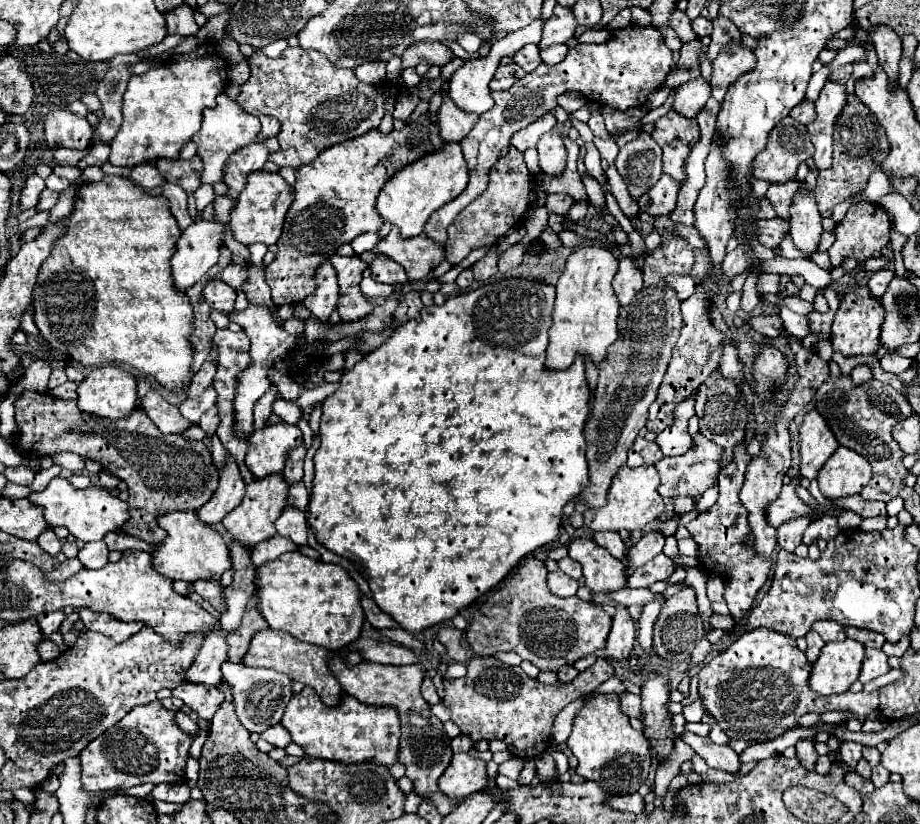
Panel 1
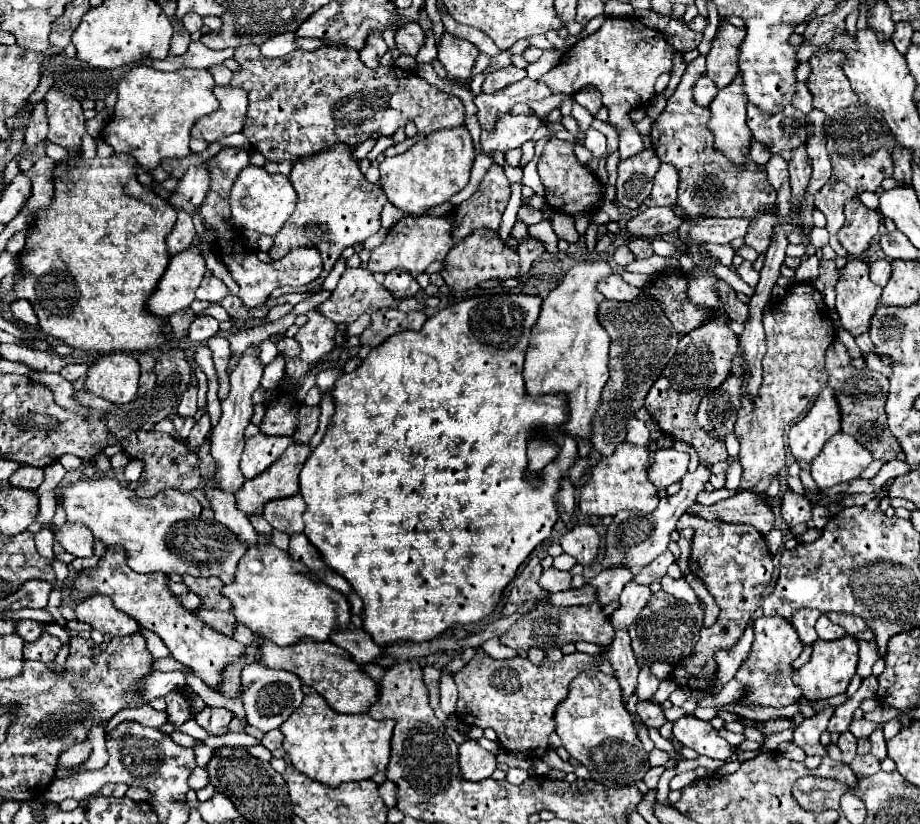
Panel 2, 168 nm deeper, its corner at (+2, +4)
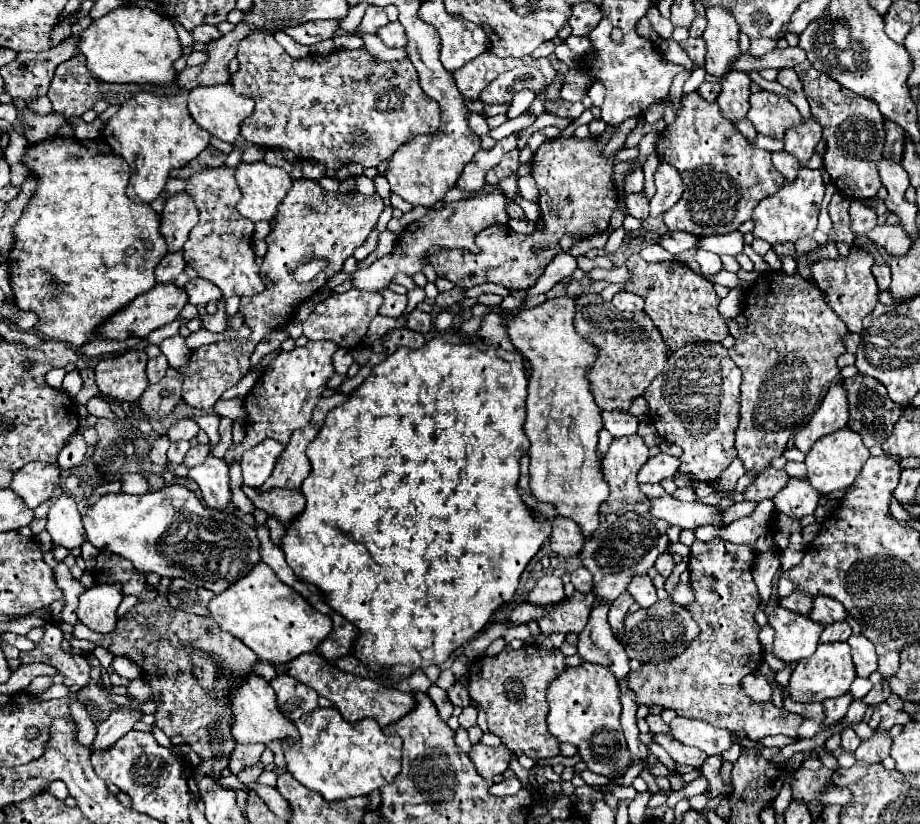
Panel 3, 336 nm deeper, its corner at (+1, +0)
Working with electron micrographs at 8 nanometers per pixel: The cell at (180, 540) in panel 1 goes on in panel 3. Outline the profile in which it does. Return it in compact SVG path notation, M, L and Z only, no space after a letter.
M180 483L144 495L106 493L94 507L80 501L78 509L86 527L86 539L98 549L108 549L130 559L142 573L152 571L170 579L180 577L198 587L222 593L260 561L260 541L254 527L238 517L206 509L194 491Z

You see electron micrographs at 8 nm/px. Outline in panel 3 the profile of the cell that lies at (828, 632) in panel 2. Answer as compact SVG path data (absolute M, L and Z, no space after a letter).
M838 621L834 625L826 625L820 641L822 643L834 643L834 641L848 641L852 635L852 627L846 621Z

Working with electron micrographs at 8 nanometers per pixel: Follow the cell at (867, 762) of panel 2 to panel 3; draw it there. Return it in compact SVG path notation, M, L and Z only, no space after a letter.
M874 731L874 735L866 741L860 743L860 747L856 749L856 759L860 761L868 761L868 763L880 763L882 759L886 759L890 755L890 733L888 731Z

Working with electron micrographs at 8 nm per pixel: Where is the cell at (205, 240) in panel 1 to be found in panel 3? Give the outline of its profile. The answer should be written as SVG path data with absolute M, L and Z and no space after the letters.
M174 283L156 285L148 293L136 297L134 301L130 301L128 307L120 309L114 317L104 321L104 325L100 325L96 329L96 337L94 339L100 339L100 341L126 341L130 337L146 337L150 331L154 331L154 329L178 319L182 307L186 303L188 303L188 299L186 299L184 289L178 289Z

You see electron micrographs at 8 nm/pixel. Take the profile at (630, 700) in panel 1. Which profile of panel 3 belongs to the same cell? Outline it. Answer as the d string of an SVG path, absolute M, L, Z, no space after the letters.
M648 715L648 717L646 717L646 721L648 721L648 725L650 725L650 731L652 731L652 733L670 733L670 727L662 721L662 717L660 717L660 715Z

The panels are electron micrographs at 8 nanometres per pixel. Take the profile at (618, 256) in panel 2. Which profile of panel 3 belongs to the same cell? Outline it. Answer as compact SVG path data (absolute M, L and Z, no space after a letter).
M638 253L628 257L626 267L632 273L632 279L622 291L636 293L646 301L644 311L650 315L650 319L662 333L666 347L676 351L684 345L698 341L722 341L728 335L726 321L716 309L720 299L714 293L714 285L702 275L696 275L690 267L682 265L676 259L662 263L646 263Z

